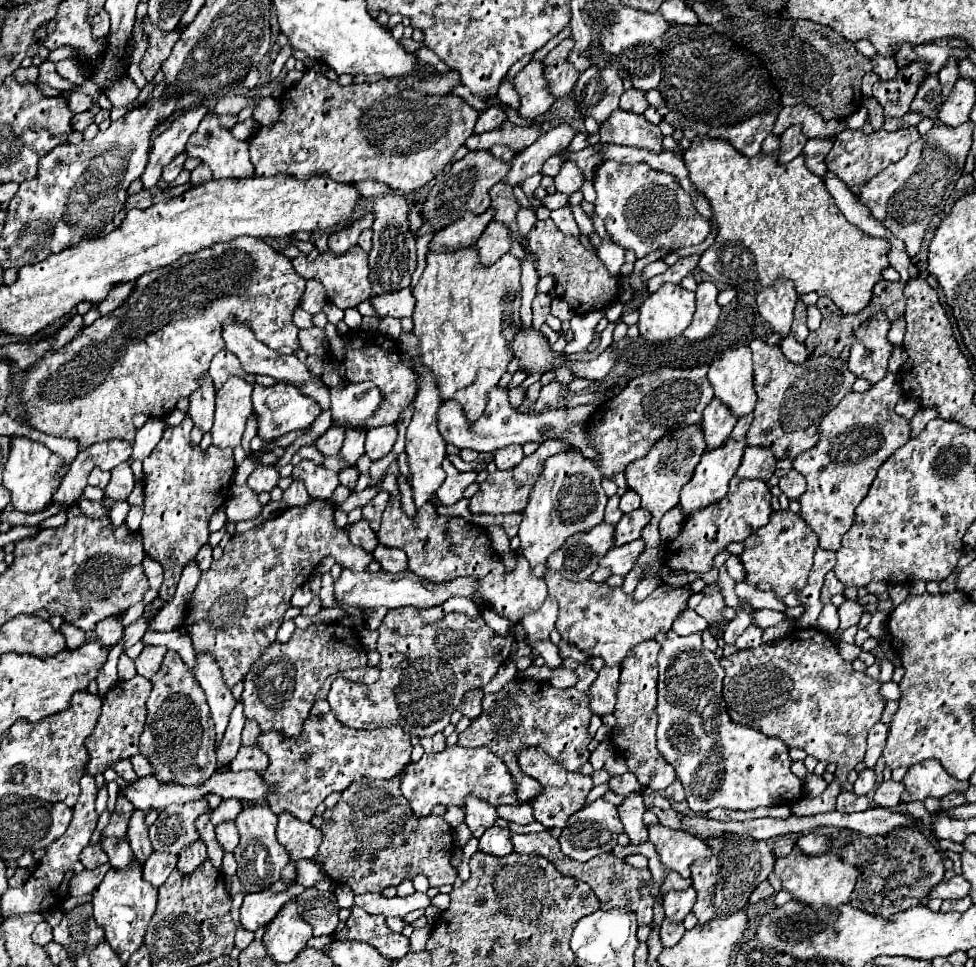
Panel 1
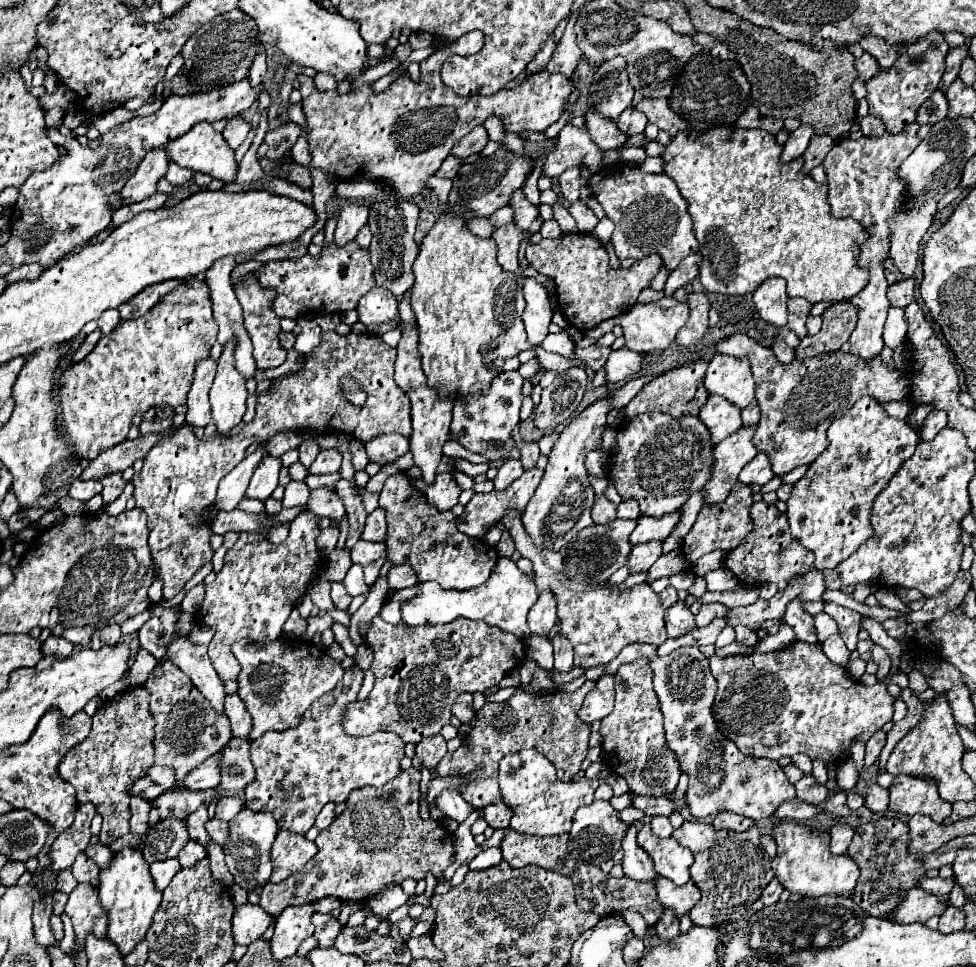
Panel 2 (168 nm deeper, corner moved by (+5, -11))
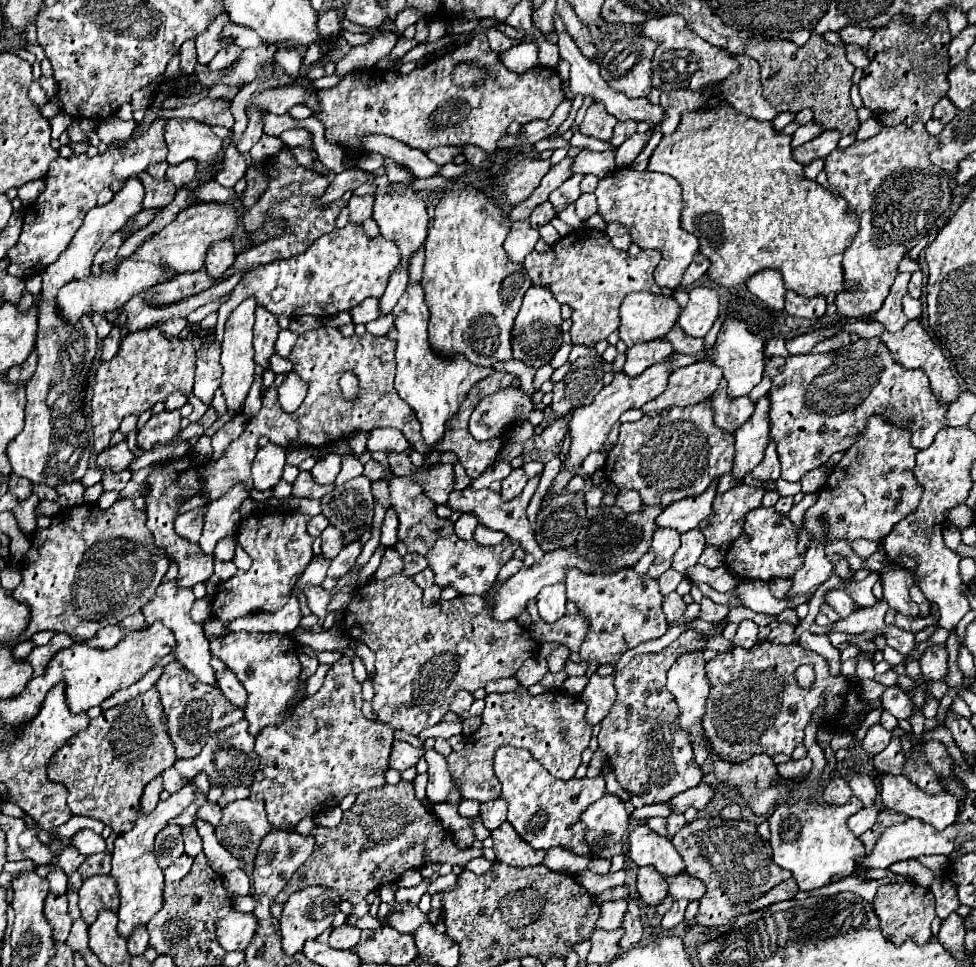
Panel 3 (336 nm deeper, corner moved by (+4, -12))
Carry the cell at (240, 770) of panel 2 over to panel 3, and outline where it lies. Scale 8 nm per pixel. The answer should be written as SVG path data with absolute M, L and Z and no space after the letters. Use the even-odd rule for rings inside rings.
M242 718L238 724L232 724L230 728L226 728L226 734L222 732L222 736L218 736L218 740L210 740L210 744L206 744L206 748L202 748L198 758L190 758L190 760L176 760L174 768L180 772L182 778L192 780L198 772L206 772L210 778L210 784L216 786L250 786L254 772L258 768L258 756L254 754L254 738L248 734L248 724Z

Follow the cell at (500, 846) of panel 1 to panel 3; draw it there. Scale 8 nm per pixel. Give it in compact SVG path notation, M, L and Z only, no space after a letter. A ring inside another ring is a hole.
M474 858L474 860L470 860L470 864L466 864L466 868L468 870L472 870L474 874L484 874L484 872L488 872L490 868L494 866L494 862L492 860L486 860L486 858Z

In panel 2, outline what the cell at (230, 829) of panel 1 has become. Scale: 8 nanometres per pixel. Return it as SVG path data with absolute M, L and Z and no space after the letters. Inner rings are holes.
M209 819L207 821L207 833L209 833L209 837L215 841L215 843L219 843L219 845L223 845L225 843L225 839L227 839L227 833L229 833L229 827L227 827L227 823L225 821L219 821L219 819Z

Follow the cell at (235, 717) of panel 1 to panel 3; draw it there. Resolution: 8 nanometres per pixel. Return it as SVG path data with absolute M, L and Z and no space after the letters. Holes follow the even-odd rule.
M192 780L182 786L182 790L170 794L168 800L158 802L152 814L144 816L138 814L138 820L130 832L124 832L114 842L112 852L112 872L110 876L116 880L118 886L118 898L120 898L120 910L118 910L118 934L122 938L128 938L138 926L146 926L150 918L162 908L162 886L164 876L154 856L154 838L156 834L166 826L166 822L174 816L178 816L192 800L194 800L194 784Z

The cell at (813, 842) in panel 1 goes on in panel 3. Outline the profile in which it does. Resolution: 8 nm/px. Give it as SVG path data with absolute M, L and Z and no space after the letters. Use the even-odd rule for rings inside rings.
M876 806L874 808L862 808L858 814L850 816L846 824L848 824L848 828L850 828L850 832L854 836L862 836L868 828L874 826L876 816L878 816L878 808Z

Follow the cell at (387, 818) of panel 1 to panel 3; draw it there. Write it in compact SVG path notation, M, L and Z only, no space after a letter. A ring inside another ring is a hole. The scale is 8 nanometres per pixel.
M404 780L394 786L384 784L378 790L358 794L354 806L344 812L336 828L318 826L312 836L316 838L314 852L274 898L274 904L284 904L290 894L308 886L338 890L342 900L358 904L368 892L396 882L406 870L430 862L466 866L472 858L482 856L482 850L458 848L452 842L452 834L444 830L434 812L416 800L414 782Z

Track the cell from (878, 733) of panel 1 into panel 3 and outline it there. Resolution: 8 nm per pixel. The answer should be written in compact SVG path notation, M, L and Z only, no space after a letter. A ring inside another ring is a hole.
M874 724L866 732L866 738L862 740L862 748L864 748L864 752L868 756L876 756L876 754L880 754L888 746L890 738L892 738L892 734L888 730L884 730L880 724Z

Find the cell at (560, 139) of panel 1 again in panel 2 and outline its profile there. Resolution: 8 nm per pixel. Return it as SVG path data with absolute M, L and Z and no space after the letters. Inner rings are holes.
M571 123L559 133L559 143L545 151L547 161L543 167L543 175L557 177L571 167L583 165L591 175L597 173L603 161L603 153L589 139L585 129L577 129Z

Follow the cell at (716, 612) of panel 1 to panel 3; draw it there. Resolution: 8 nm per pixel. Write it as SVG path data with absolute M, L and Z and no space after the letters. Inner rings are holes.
M702 598L702 604L700 604L700 614L698 614L698 618L700 618L700 620L706 620L706 622L716 624L716 622L724 620L726 616L728 616L728 606L714 604L712 600Z

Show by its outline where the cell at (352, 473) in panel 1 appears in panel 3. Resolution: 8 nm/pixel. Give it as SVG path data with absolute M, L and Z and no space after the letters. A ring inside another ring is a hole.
M360 538L344 544L344 548L340 550L340 554L332 560L330 570L328 570L328 576L336 576L336 578L344 576L344 574L350 570L350 566L354 564L354 560L358 558L360 552L362 552L362 542L360 542Z

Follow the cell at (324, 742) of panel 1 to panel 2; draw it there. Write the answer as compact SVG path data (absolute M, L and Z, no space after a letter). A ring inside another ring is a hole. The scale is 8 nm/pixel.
M353 665L353 667L345 669L341 683L337 683L337 687L333 691L327 691L325 695L321 695L321 699L317 699L305 711L305 715L301 717L301 723L297 727L281 731L281 733L265 733L263 737L251 741L251 761L253 761L257 775L245 787L245 799L247 799L245 807L247 809L269 811L275 815L279 829L305 835L313 827L315 817L319 815L319 811L327 803L331 803L331 801L343 803L343 801L347 801L347 797L353 789L359 789L365 785L383 787L387 781L391 781L393 777L397 777L401 773L399 761L405 755L403 753L405 743L399 735L373 733L367 737L351 737L351 735L345 735L345 731L341 727L345 707L357 699L361 683L363 683L363 669L361 667Z

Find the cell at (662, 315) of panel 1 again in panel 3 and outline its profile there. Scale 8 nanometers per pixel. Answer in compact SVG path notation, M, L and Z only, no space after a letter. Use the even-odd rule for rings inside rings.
M632 292L624 298L620 306L620 338L628 348L640 342L660 340L678 322L678 316L680 316L680 306L676 304L674 298L668 298L664 294L654 296L650 292Z

